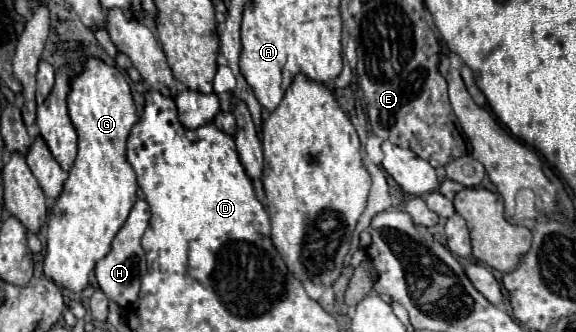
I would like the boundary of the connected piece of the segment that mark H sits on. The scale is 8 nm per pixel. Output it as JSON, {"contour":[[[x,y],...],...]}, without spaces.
{"contour":[[[138,199],[134,203],[124,227],[114,237],[110,253],[96,263],[96,279],[98,279],[100,289],[104,291],[104,295],[110,301],[118,303],[120,307],[128,307],[130,303],[134,303],[138,299],[140,281],[146,275],[146,255],[144,255],[144,249],[140,247],[140,239],[148,227],[148,221],[150,221],[150,207],[144,199]]]}

